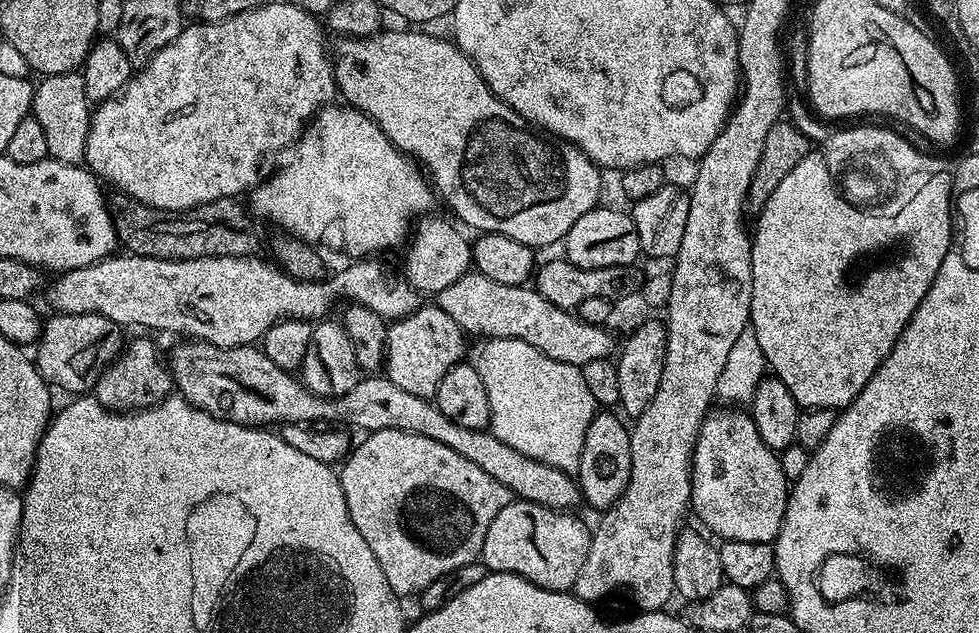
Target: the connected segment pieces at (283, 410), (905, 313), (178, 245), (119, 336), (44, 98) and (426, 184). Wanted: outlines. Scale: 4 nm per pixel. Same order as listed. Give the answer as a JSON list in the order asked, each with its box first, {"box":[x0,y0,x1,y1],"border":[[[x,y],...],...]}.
[{"box":[170,338,581,510],"border":[[[191,338],[180,343],[184,344],[173,350],[170,359],[175,391],[195,408],[201,408],[219,420],[249,426],[327,422],[332,426],[361,428],[364,434],[378,430],[402,430],[434,438],[434,442],[450,446],[450,450],[462,454],[462,458],[470,458],[474,466],[486,470],[492,478],[498,478],[498,482],[502,482],[513,497],[557,510],[572,510],[576,503],[581,503],[579,483],[569,473],[546,466],[546,462],[526,458],[526,454],[518,454],[514,446],[506,446],[506,442],[490,430],[470,430],[468,426],[458,426],[458,422],[446,418],[446,414],[442,414],[429,397],[410,394],[402,390],[402,386],[394,386],[387,375],[365,375],[341,396],[315,396],[293,373],[283,372],[273,360],[266,358],[259,347],[219,348],[205,340]]]},{"box":[750,150,954,410],"border":[[[809,150],[806,158],[778,182],[774,194],[758,210],[752,238],[752,315],[750,327],[758,334],[764,363],[794,394],[801,409],[843,410],[858,398],[874,370],[898,342],[914,310],[926,298],[926,290],[942,266],[942,258],[953,251],[954,193],[952,174],[936,176],[910,207],[896,220],[881,222],[860,216],[850,202],[838,194],[836,182],[819,151]]]},{"box":[108,191,261,260],"border":[[[117,191],[116,197],[108,200],[108,209],[114,222],[116,239],[124,244],[129,253],[134,256],[149,256],[150,258],[162,258],[163,260],[193,260],[194,258],[206,258],[207,256],[255,256],[261,250],[260,236],[252,225],[253,217],[246,211],[236,198],[225,198],[200,204],[197,208],[187,208],[184,212],[166,212],[160,208],[151,208],[142,202],[138,202],[125,192]]]},{"box":[34,314,126,394],"border":[[[52,314],[43,321],[40,339],[34,348],[34,363],[53,389],[65,388],[68,394],[88,394],[95,389],[104,369],[120,355],[126,344],[121,325],[98,314]]]},{"box":[31,71,93,164],"border":[[[79,71],[43,77],[32,90],[31,115],[46,133],[46,150],[58,162],[80,164],[86,154],[86,138],[92,125],[93,109],[86,98],[84,77]]]},{"box":[251,106,434,258],"border":[[[351,106],[336,107],[325,107],[300,139],[283,153],[280,169],[251,189],[251,211],[277,224],[281,233],[306,240],[313,246],[332,235],[334,247],[344,247],[352,255],[349,257],[364,258],[379,248],[403,245],[413,231],[414,221],[433,211],[434,189],[421,165],[396,149],[365,112]]]}]

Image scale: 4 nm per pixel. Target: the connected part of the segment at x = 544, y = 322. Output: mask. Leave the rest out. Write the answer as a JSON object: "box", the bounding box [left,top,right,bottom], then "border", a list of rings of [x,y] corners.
{"box":[438,270,613,366],"border":[[[470,270],[458,282],[450,282],[438,294],[438,306],[465,334],[479,338],[514,338],[542,350],[558,362],[583,366],[586,362],[606,360],[613,355],[613,333],[607,327],[586,322],[575,311],[554,306],[535,287],[515,284],[502,286],[480,272]]]}

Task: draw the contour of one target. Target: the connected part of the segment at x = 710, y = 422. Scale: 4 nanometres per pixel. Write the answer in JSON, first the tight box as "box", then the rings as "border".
{"box":[691,406,790,544],"border":[[[736,406],[718,408],[700,423],[700,437],[692,451],[691,511],[721,541],[772,544],[782,530],[790,481],[782,474],[779,455],[758,438],[751,415]]]}

